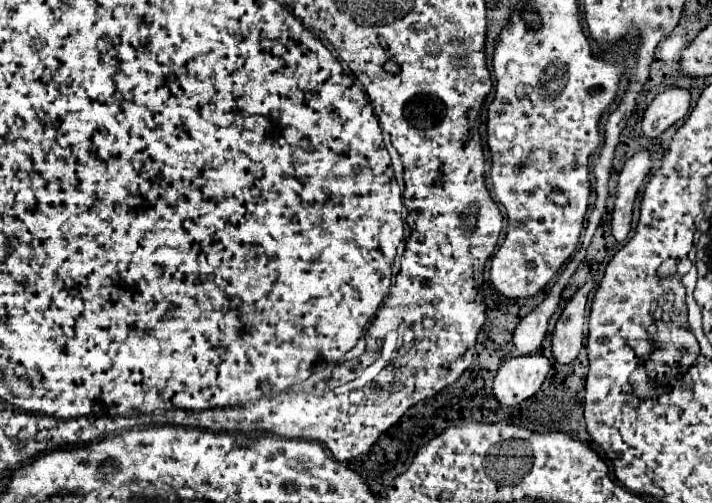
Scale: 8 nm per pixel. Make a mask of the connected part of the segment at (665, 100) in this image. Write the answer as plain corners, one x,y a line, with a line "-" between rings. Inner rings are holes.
668,88
662,94
658,94
652,104
648,106
644,120
642,120
642,132
646,138
660,136
668,126
672,126
676,120
684,118
690,108
690,92
688,88

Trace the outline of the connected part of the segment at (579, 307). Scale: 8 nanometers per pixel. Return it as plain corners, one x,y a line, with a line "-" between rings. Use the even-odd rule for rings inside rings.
586,282
566,304
552,334
552,354
560,364
570,364
582,348
582,332
586,320
586,298
594,282

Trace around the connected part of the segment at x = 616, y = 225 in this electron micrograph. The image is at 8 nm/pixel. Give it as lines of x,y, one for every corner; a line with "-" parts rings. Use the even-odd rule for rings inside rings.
648,150
636,152
632,158
626,160
620,178
618,178
618,192
614,204
614,220
612,220
612,234
618,242
626,240
632,224
632,210
638,192
642,190
646,176
652,170
652,156

